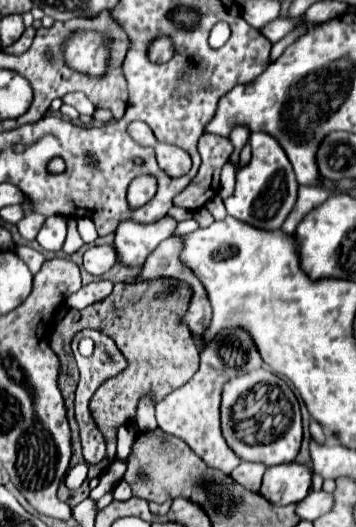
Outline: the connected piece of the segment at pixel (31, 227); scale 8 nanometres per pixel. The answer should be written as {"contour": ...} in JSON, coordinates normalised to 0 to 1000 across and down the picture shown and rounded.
{"contour":[[[87,402],[87,406],[76,406],[76,410],[48,425],[48,433],[53,433],[53,440],[59,440],[65,452],[98,455],[98,448],[104,448],[104,440],[115,436],[115,429],[121,429],[126,417],[132,417],[132,410],[110,410],[110,402]]]}

